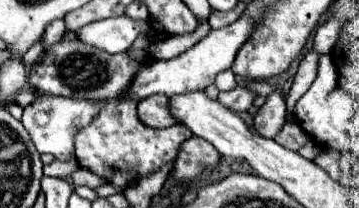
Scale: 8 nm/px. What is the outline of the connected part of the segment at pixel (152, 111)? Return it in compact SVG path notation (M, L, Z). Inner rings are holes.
M150 95L138 103L138 117L144 125L150 127L168 127L176 119L170 113L170 99L166 95Z

